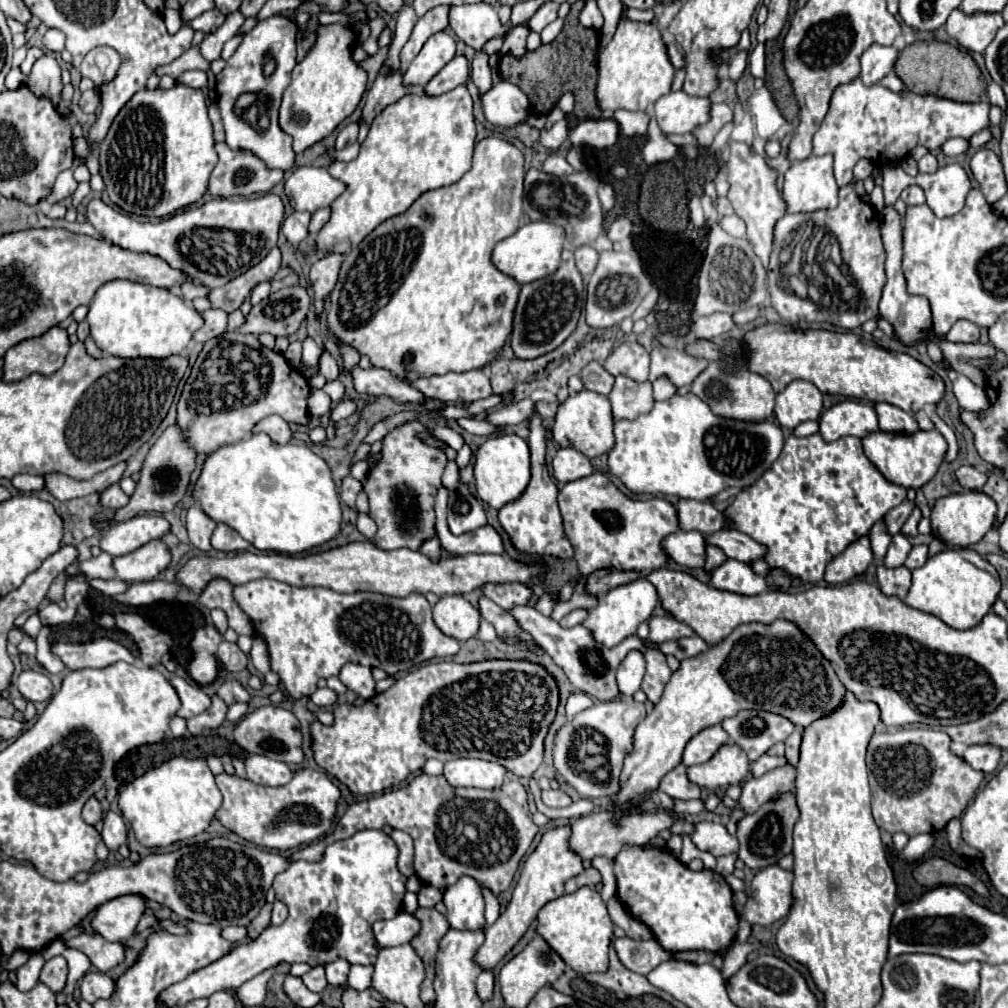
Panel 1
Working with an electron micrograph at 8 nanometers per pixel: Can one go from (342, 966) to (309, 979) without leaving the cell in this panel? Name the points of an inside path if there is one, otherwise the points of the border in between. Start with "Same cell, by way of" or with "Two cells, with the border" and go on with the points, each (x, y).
Two cells, with the border (324, 966), (326, 979), (328, 980), (329, 984)

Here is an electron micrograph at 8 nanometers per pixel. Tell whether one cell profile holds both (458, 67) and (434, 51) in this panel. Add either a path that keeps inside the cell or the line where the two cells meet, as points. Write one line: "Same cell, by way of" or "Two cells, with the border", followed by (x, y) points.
Two cells, with the border (425, 86), (430, 82), (430, 79), (433, 79), (457, 55)

